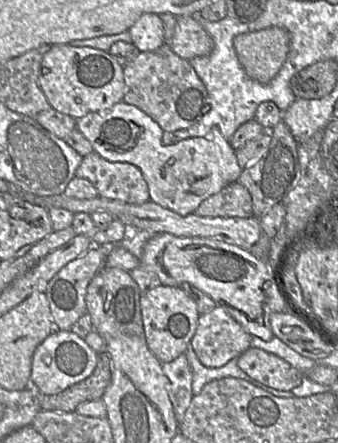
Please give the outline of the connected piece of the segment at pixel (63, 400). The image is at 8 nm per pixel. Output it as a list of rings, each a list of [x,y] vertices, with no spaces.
[[[104,350],[98,353],[96,366],[89,377],[58,394],[48,395],[34,389],[40,409],[74,412],[84,402],[102,398],[112,376],[112,360]]]

